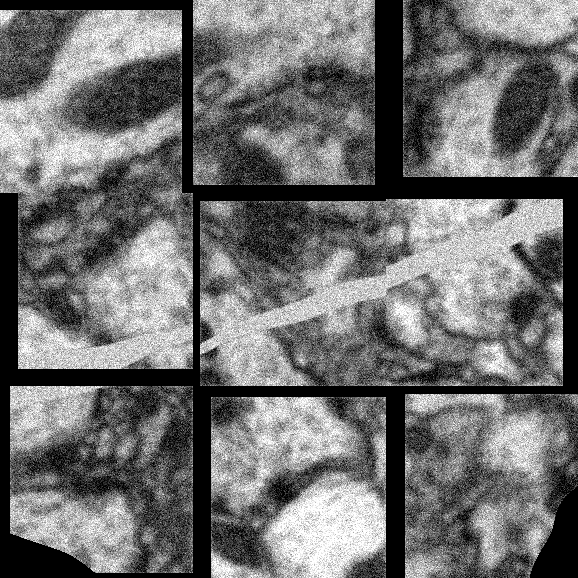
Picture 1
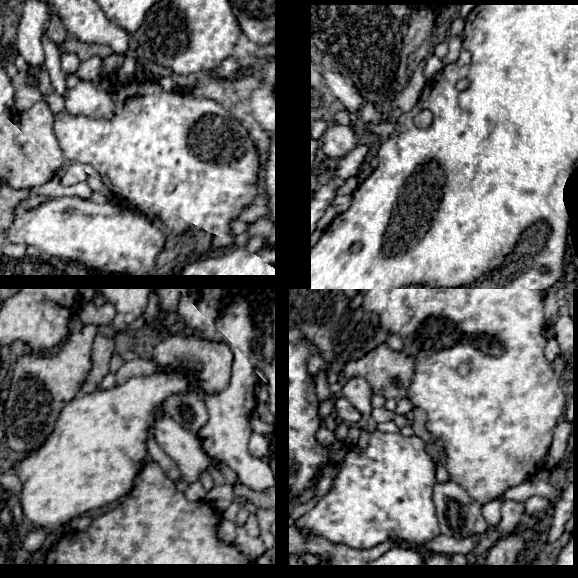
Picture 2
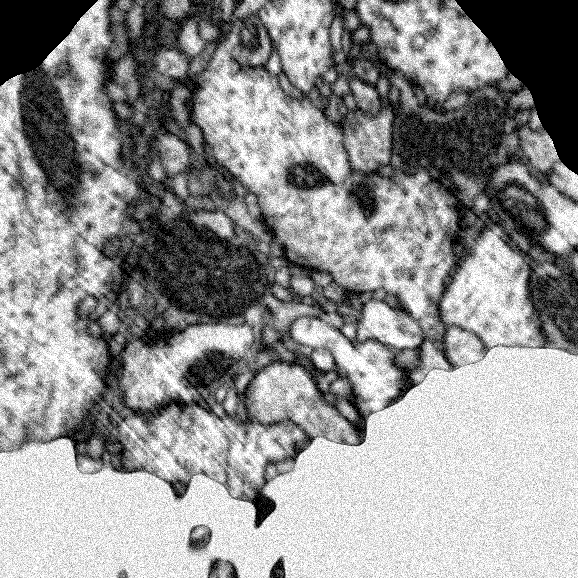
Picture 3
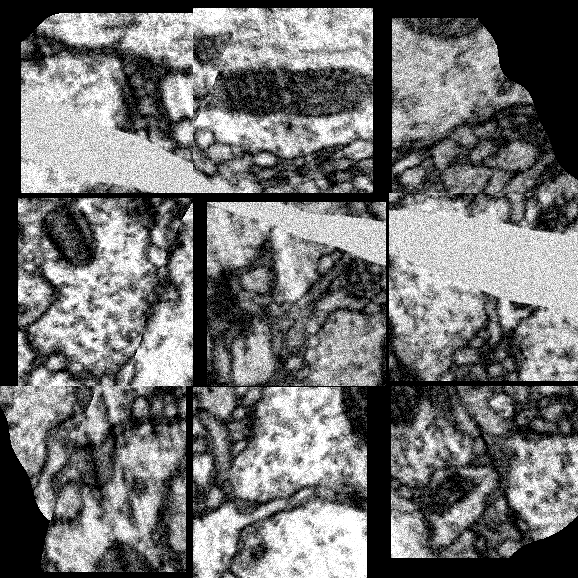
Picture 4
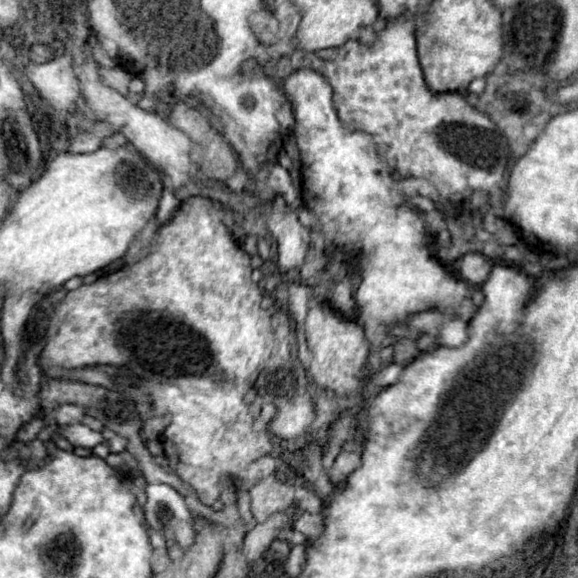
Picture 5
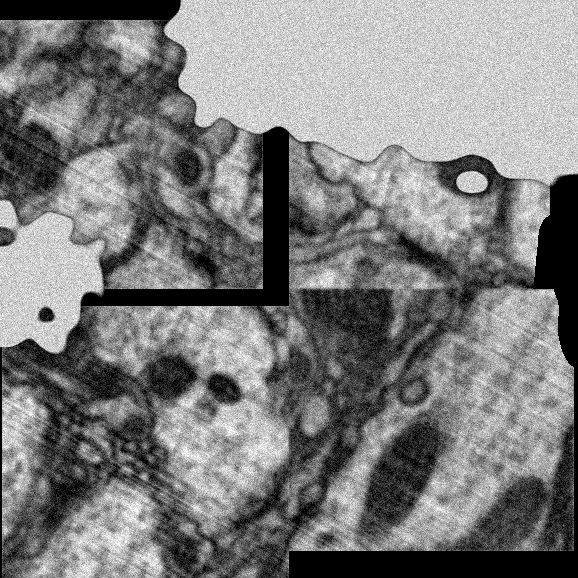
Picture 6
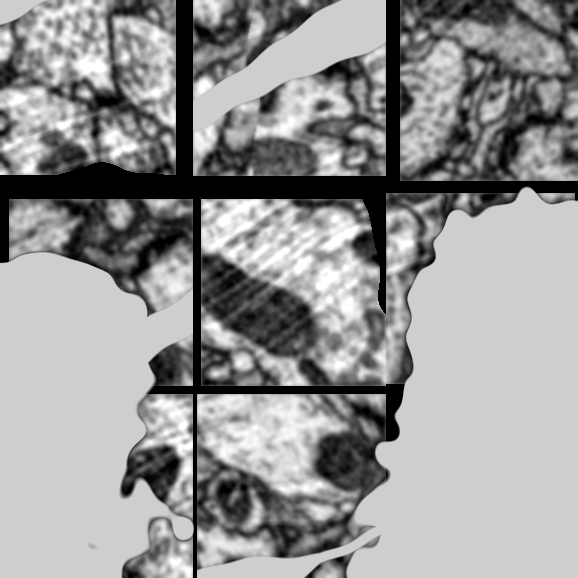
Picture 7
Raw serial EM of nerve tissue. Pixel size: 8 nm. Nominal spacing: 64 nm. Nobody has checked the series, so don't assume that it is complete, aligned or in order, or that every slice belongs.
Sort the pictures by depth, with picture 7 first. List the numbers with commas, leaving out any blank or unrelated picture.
7, 5, 4, 1, 6, 2, 3

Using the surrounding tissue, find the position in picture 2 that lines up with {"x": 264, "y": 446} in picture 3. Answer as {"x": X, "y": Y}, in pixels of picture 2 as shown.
{"x": 102, "y": 147}

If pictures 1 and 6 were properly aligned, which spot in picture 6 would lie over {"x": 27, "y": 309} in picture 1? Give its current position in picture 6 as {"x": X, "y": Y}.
{"x": 159, "y": 571}

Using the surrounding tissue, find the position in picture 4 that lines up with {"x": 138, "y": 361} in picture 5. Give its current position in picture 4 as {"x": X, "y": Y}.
{"x": 421, "y": 394}

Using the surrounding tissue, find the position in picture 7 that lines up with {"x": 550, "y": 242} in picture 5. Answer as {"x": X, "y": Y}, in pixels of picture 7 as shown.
{"x": 170, "y": 246}

